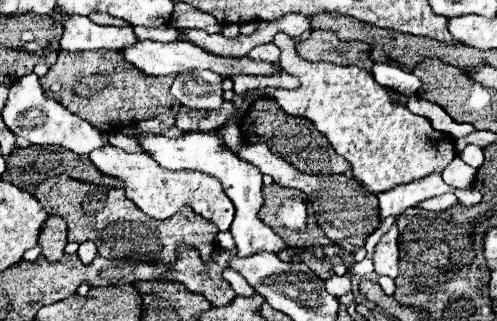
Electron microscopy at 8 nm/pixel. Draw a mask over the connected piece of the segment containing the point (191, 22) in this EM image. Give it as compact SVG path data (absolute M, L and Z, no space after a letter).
M175 2L175 8L173 8L173 16L169 20L169 24L173 28L201 28L209 34L213 32L221 32L223 24L217 22L211 14L205 14L205 12L199 12L195 8L191 8L189 4L185 2Z

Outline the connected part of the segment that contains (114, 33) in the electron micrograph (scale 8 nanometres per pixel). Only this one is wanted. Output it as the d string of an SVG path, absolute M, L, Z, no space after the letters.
M69 16L65 20L65 32L59 44L69 52L121 50L129 48L129 44L137 44L137 36L133 34L133 28L99 26L85 16Z

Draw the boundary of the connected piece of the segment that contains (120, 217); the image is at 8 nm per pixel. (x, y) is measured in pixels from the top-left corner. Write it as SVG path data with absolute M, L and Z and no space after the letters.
M65 174L43 180L33 194L49 214L57 214L67 222L69 242L81 244L85 240L91 240L97 244L99 256L107 260L131 258L173 268L173 264L177 262L177 250L181 246L195 248L197 252L201 252L201 258L209 258L215 250L213 238L219 232L217 226L213 226L203 216L189 212L189 208L181 208L181 212L173 214L171 218L153 220L143 214L131 200L127 200L121 188L95 186L73 180Z

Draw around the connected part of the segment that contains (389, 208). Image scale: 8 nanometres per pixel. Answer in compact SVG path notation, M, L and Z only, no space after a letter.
M433 174L433 176L425 178L425 180L417 180L417 182L411 182L411 184L397 186L393 190L381 192L381 194L377 194L377 198L379 198L379 222L383 222L389 216L397 218L407 208L417 206L419 202L423 202L427 198L447 194L447 192L455 192L455 190L451 190L443 182L443 178L437 176L437 174Z

